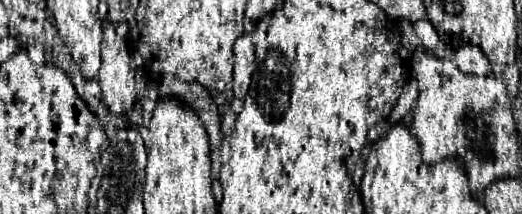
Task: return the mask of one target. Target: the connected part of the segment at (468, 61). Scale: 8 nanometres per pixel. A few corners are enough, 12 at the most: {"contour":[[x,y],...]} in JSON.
{"contour":[[463,44],[451,60],[463,72],[487,74],[479,46]]}

